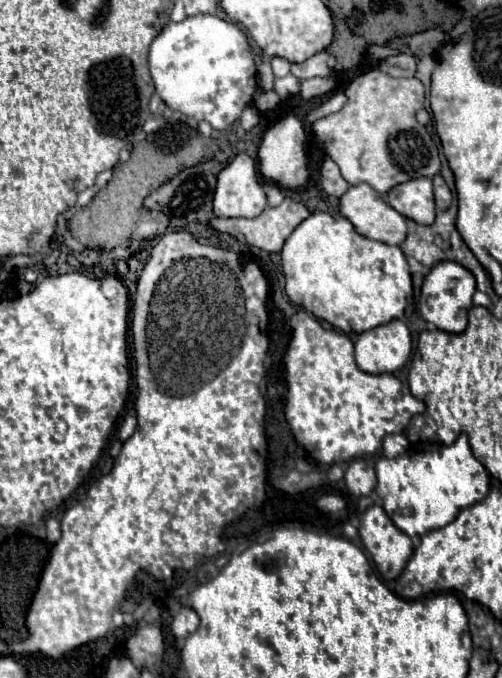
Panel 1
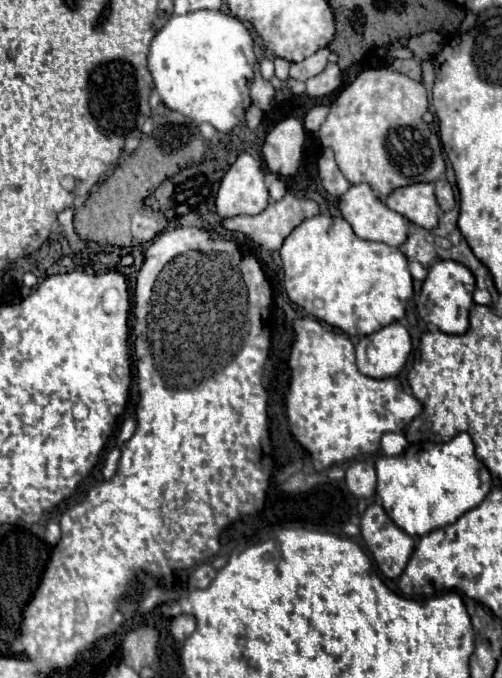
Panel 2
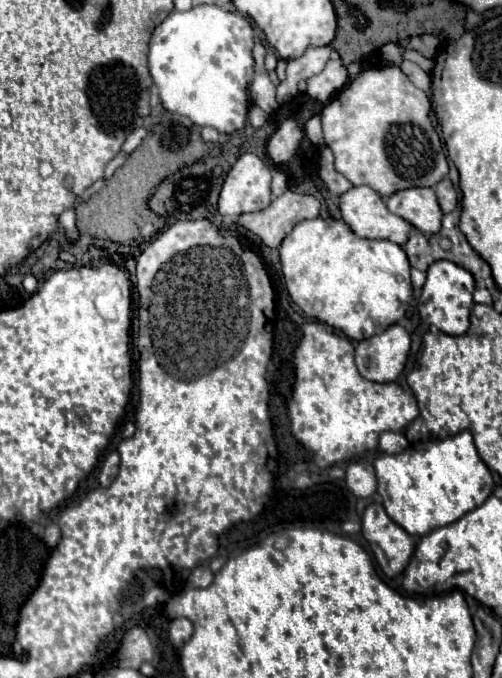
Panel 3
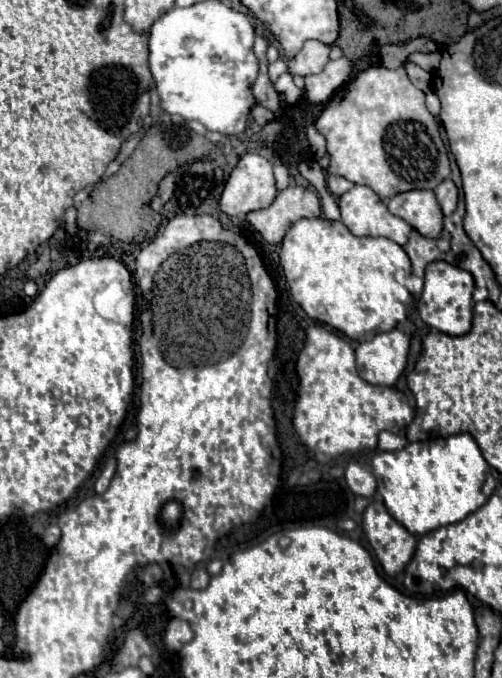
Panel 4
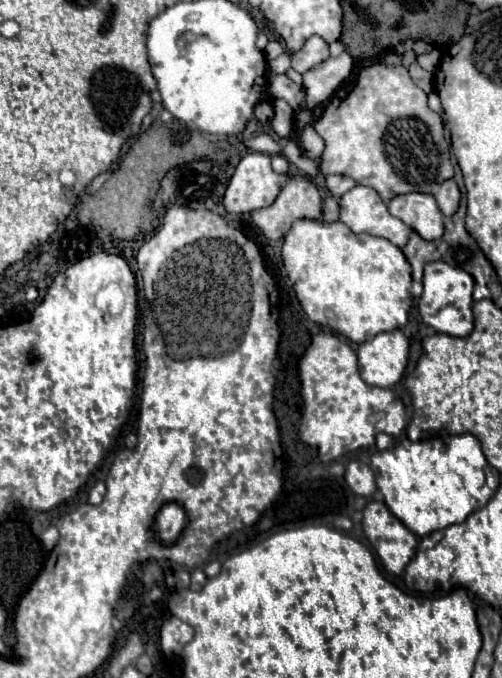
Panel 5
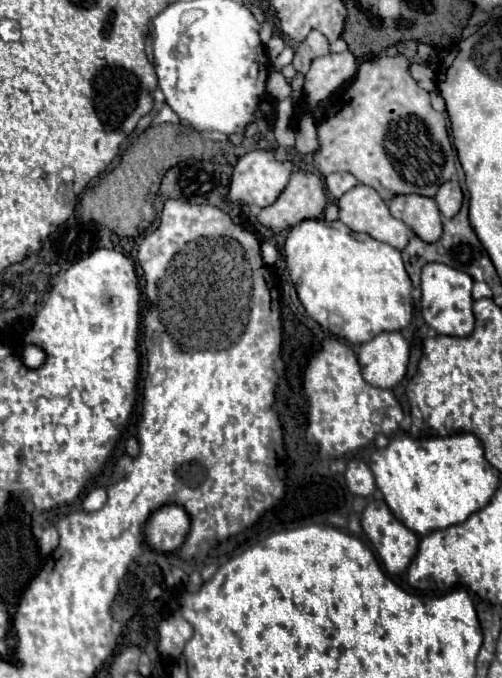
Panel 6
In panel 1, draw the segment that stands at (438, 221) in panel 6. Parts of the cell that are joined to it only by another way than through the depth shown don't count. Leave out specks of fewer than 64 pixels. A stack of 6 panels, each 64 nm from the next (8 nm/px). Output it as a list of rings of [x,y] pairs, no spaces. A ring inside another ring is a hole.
[[[414,178],[394,186],[388,192],[388,204],[398,210],[402,216],[412,218],[418,224],[432,224],[436,216],[432,180],[430,178]]]

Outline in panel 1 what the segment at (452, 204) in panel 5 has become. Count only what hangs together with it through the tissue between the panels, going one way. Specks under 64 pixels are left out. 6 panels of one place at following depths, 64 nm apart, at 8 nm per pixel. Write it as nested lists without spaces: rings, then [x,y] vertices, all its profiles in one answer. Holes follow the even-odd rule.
[[[436,174],[434,178],[434,198],[436,198],[436,208],[438,210],[446,210],[452,204],[452,194],[444,182],[444,178],[440,174]]]

